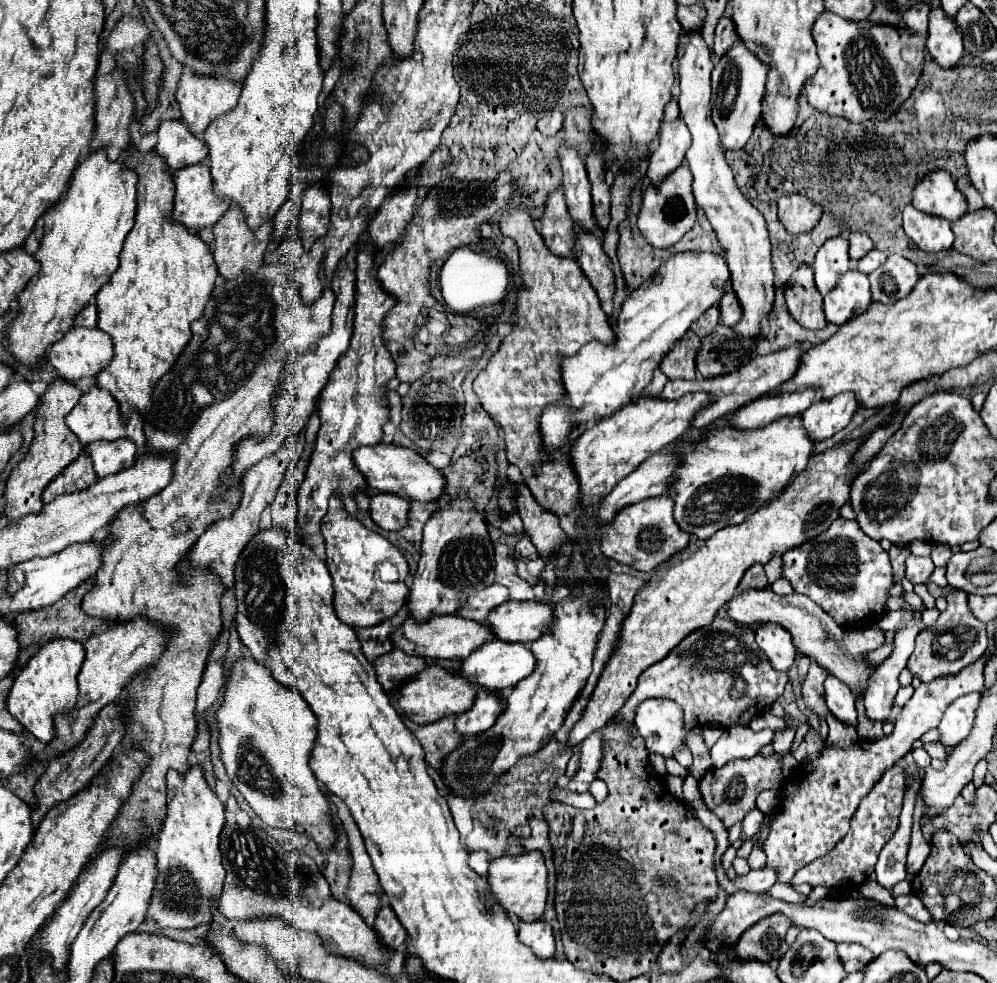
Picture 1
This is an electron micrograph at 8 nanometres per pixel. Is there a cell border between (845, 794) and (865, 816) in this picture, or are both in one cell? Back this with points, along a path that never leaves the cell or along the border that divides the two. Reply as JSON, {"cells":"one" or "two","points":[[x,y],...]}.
{"cells":"two","points":[[826,854],[849,833],[851,818],[857,811],[861,800],[867,796],[873,789],[873,786],[885,775],[885,772],[889,771],[893,766]]}

